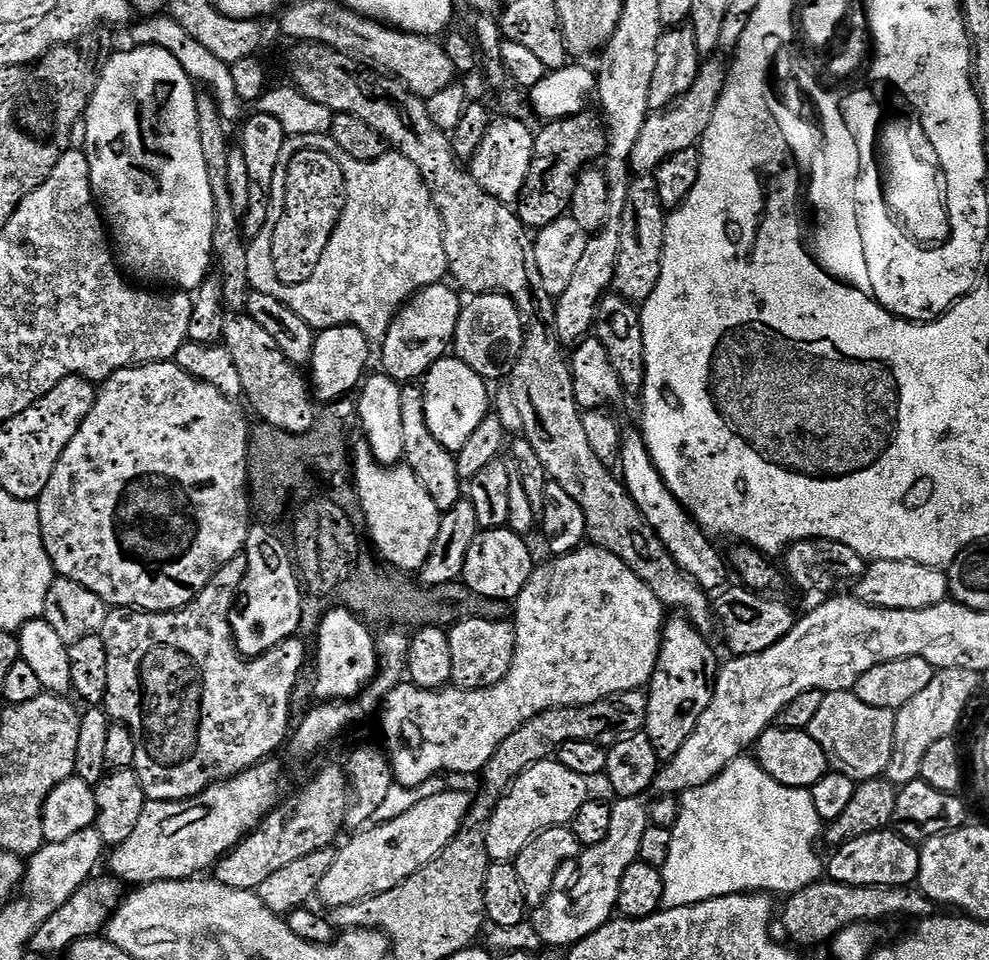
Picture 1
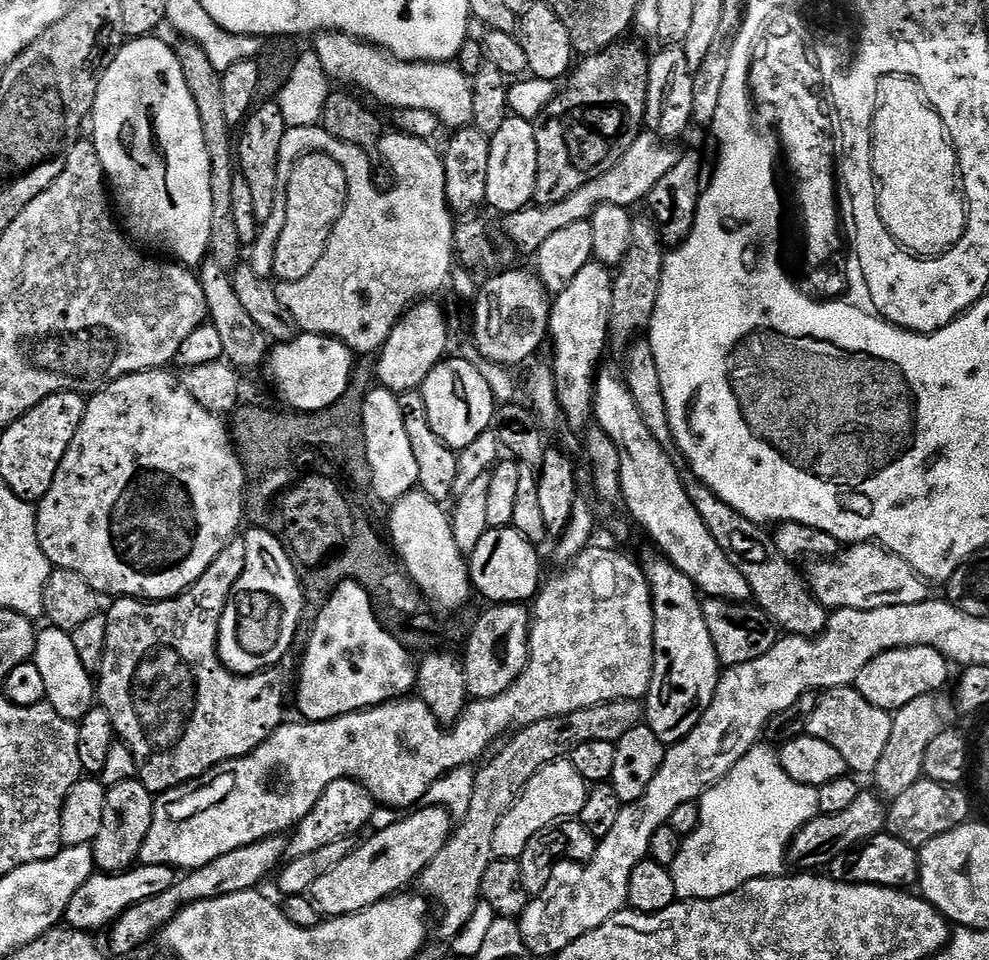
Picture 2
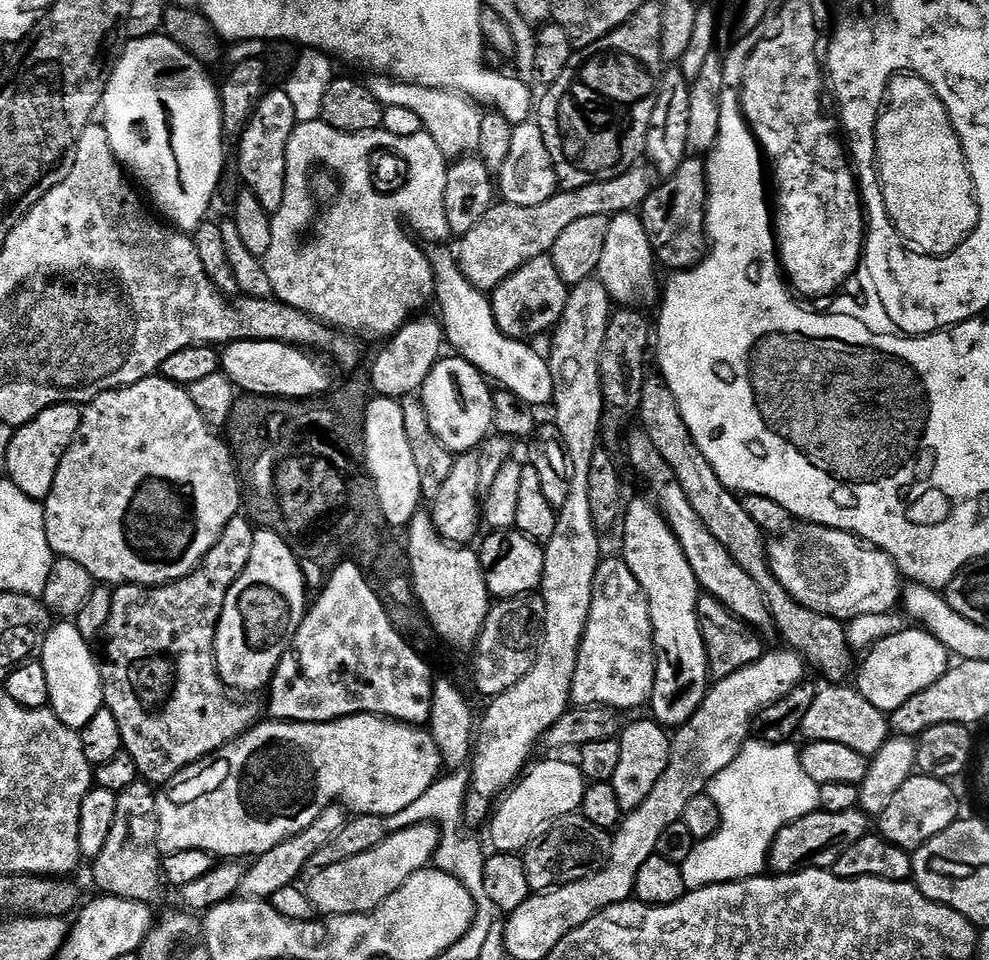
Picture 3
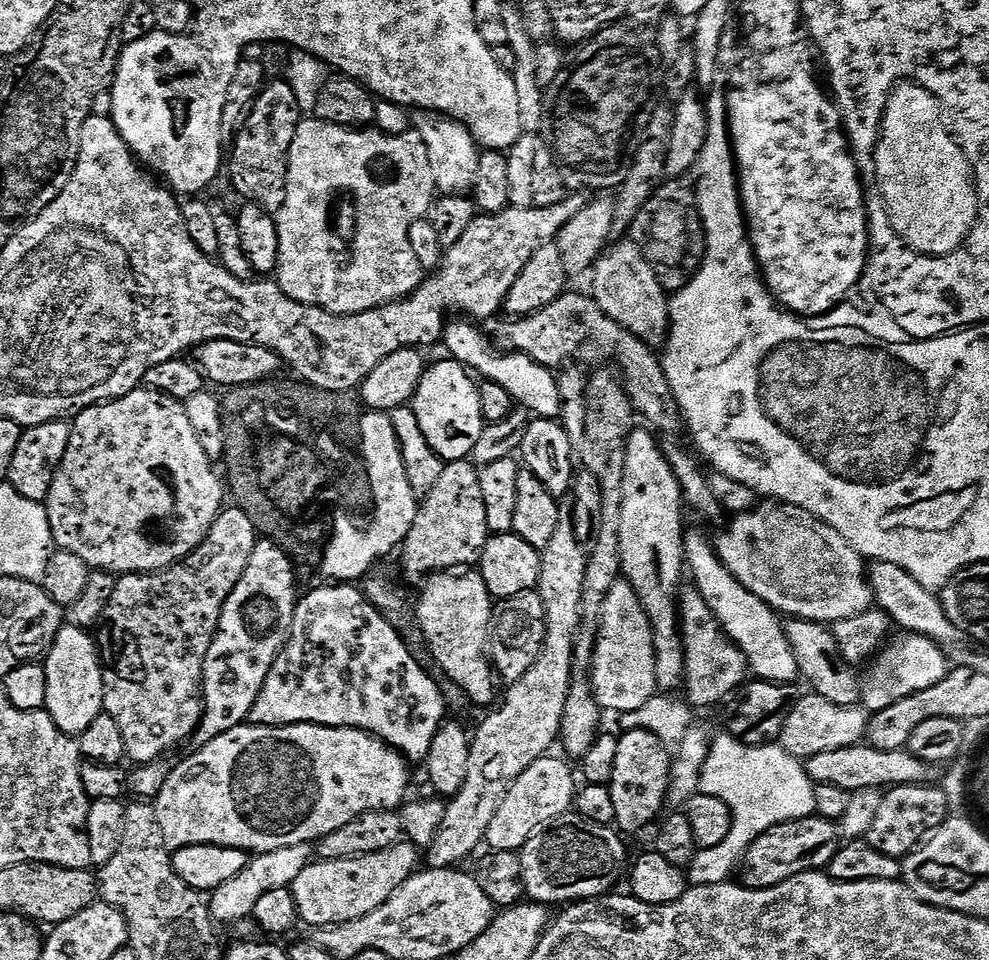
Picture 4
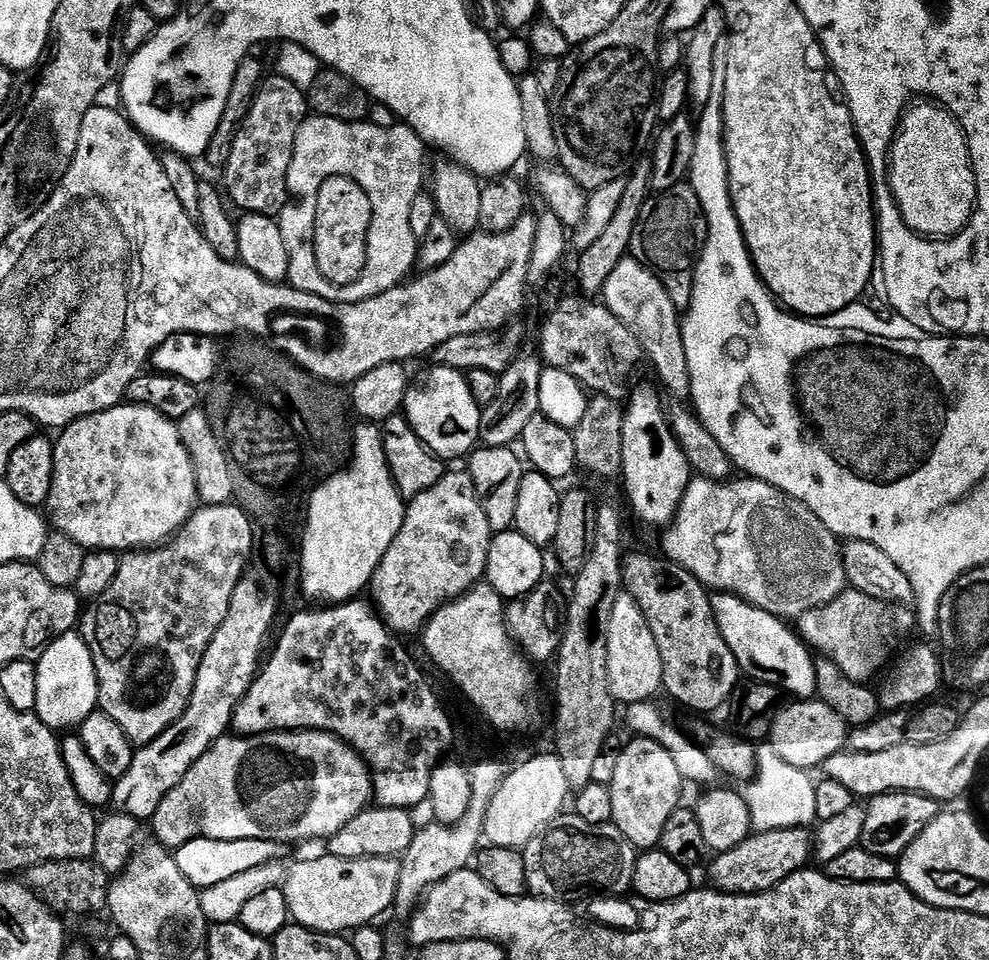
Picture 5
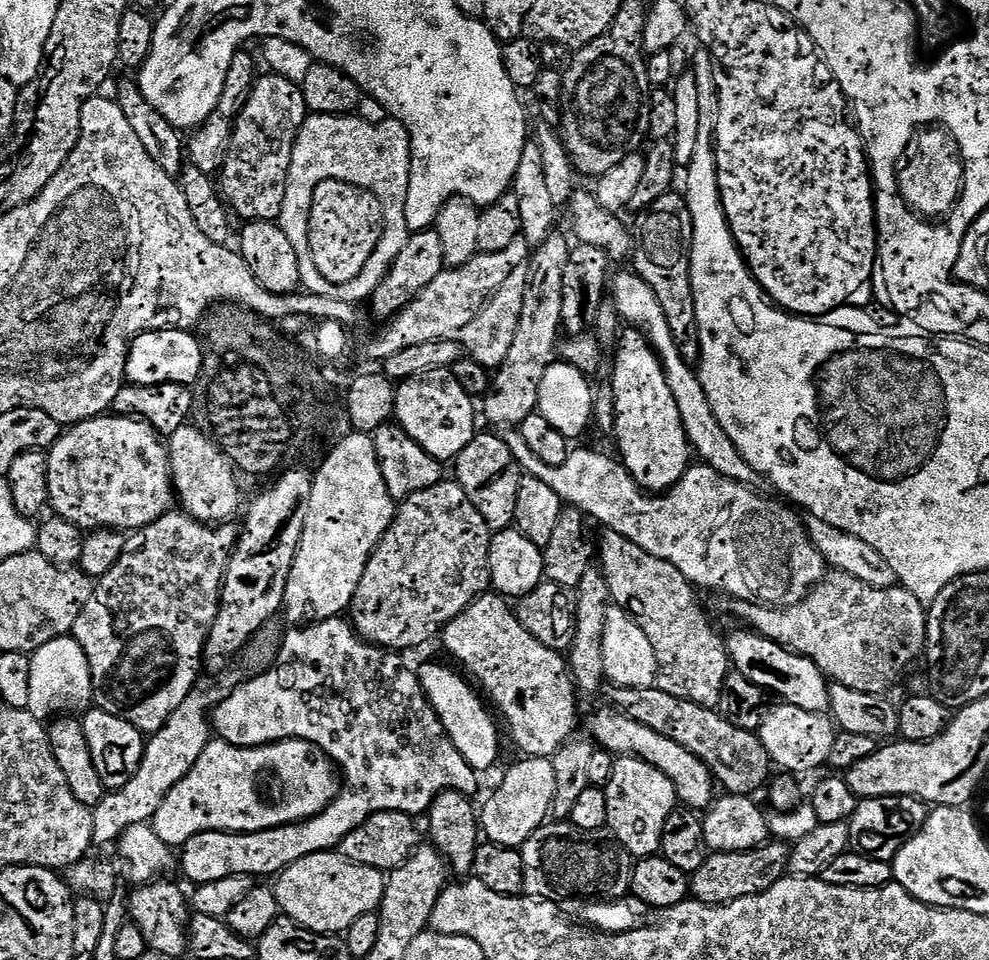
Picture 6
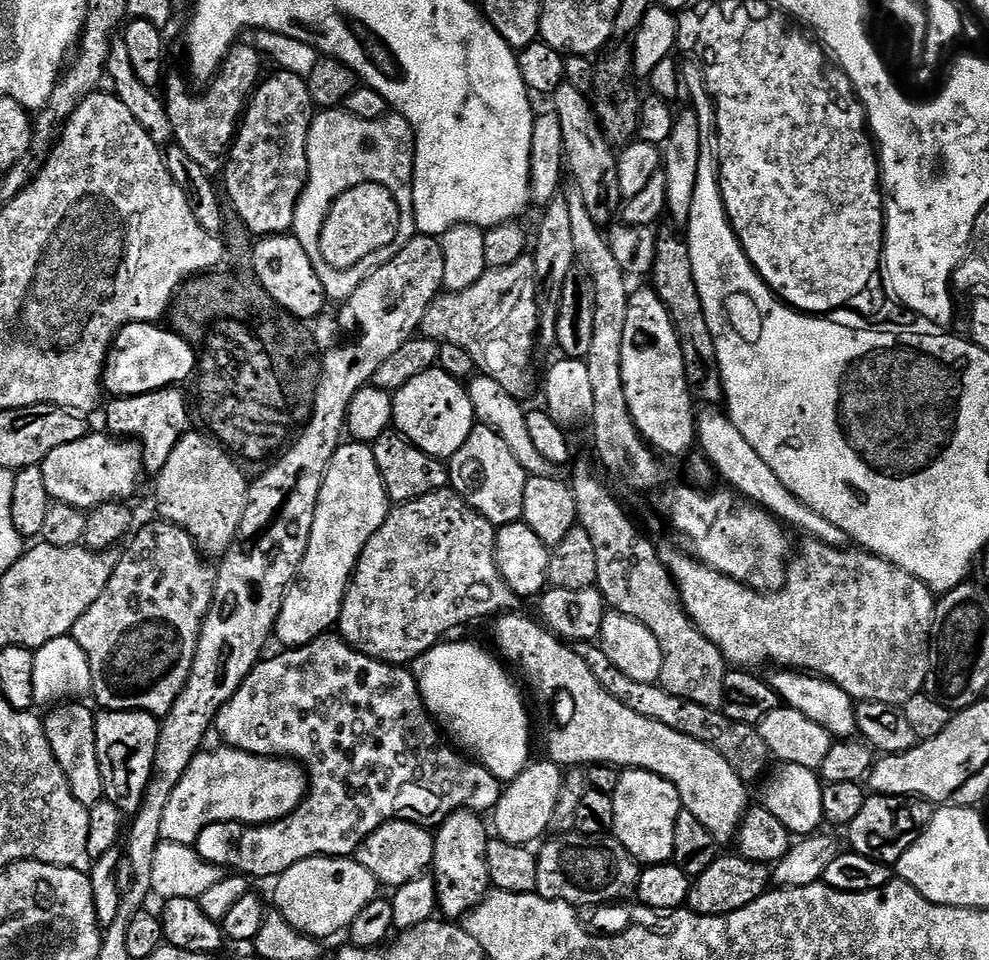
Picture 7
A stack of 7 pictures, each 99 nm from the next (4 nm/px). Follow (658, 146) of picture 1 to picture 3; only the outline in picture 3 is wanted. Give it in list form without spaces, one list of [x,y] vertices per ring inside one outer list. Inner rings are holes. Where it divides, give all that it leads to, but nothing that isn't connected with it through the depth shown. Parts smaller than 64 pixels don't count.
[[[643,167],[631,168],[626,174],[606,182],[594,182],[590,186],[557,191],[555,196],[542,202],[542,206],[493,203],[491,210],[478,222],[478,226],[474,226],[474,230],[467,232],[459,241],[458,261],[461,271],[474,287],[485,294],[491,293],[493,288],[497,288],[523,264],[551,253],[554,242],[558,242],[558,234],[562,234],[566,226],[578,222],[578,218],[611,218],[619,212],[639,209],[654,187],[649,169]]]

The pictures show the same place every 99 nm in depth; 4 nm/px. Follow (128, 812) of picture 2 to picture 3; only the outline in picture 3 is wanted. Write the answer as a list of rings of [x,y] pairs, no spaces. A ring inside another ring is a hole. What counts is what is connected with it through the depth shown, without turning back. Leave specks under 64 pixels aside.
[[[137,782],[118,793],[116,800],[117,808],[114,810],[109,836],[101,853],[90,864],[92,876],[101,888],[101,893],[152,902],[162,885],[162,860],[156,845],[156,792],[153,785]]]

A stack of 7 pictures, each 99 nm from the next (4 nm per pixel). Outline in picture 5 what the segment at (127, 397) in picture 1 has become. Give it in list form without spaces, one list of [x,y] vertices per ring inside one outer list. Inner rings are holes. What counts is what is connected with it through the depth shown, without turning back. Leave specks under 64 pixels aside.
[[[121,402],[112,408],[108,408],[105,412],[90,414],[89,416],[83,416],[80,420],[75,420],[73,424],[68,425],[57,436],[60,437],[55,437],[54,440],[54,478],[52,479],[50,494],[48,495],[46,516],[55,531],[70,537],[70,539],[78,542],[86,550],[127,554],[137,550],[154,548],[171,540],[184,527],[184,523],[192,517],[193,511],[198,504],[196,475],[194,474],[194,466],[192,465],[190,454],[180,437],[177,421],[169,420],[168,417],[162,415],[158,410],[154,410],[145,404]]]

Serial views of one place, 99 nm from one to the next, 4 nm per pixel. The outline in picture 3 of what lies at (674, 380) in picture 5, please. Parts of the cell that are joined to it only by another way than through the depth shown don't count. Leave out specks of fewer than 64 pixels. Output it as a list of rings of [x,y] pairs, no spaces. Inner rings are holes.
[[[630,211],[619,212],[617,216],[611,217],[604,232],[598,279],[606,286],[613,301],[617,305],[637,310],[648,310],[652,303],[655,305],[658,300],[656,268],[658,269],[658,261],[652,254],[652,247],[639,215],[635,211]]]

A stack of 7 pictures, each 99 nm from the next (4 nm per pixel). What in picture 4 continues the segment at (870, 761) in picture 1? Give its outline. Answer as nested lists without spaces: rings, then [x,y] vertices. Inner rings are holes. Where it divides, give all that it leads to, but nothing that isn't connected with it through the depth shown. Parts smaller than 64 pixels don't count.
[[[807,694],[793,703],[790,714],[786,718],[786,726],[782,726],[779,747],[795,756],[797,760],[806,762],[814,754],[826,754],[826,750],[842,750],[857,747],[865,739],[868,730],[868,716],[863,707],[847,708],[834,706],[834,702],[826,702],[826,698],[815,694]]]

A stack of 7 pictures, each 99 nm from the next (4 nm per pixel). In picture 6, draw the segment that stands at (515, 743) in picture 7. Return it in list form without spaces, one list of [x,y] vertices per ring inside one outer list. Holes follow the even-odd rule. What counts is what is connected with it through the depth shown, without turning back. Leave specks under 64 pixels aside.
[[[444,664],[422,665],[418,668],[420,685],[427,694],[432,709],[438,714],[446,734],[454,742],[458,754],[462,754],[462,758],[466,758],[466,762],[470,762],[470,766],[477,772],[484,774],[500,756],[501,729],[497,717],[486,707],[485,697],[455,667],[452,668],[447,668]]]

